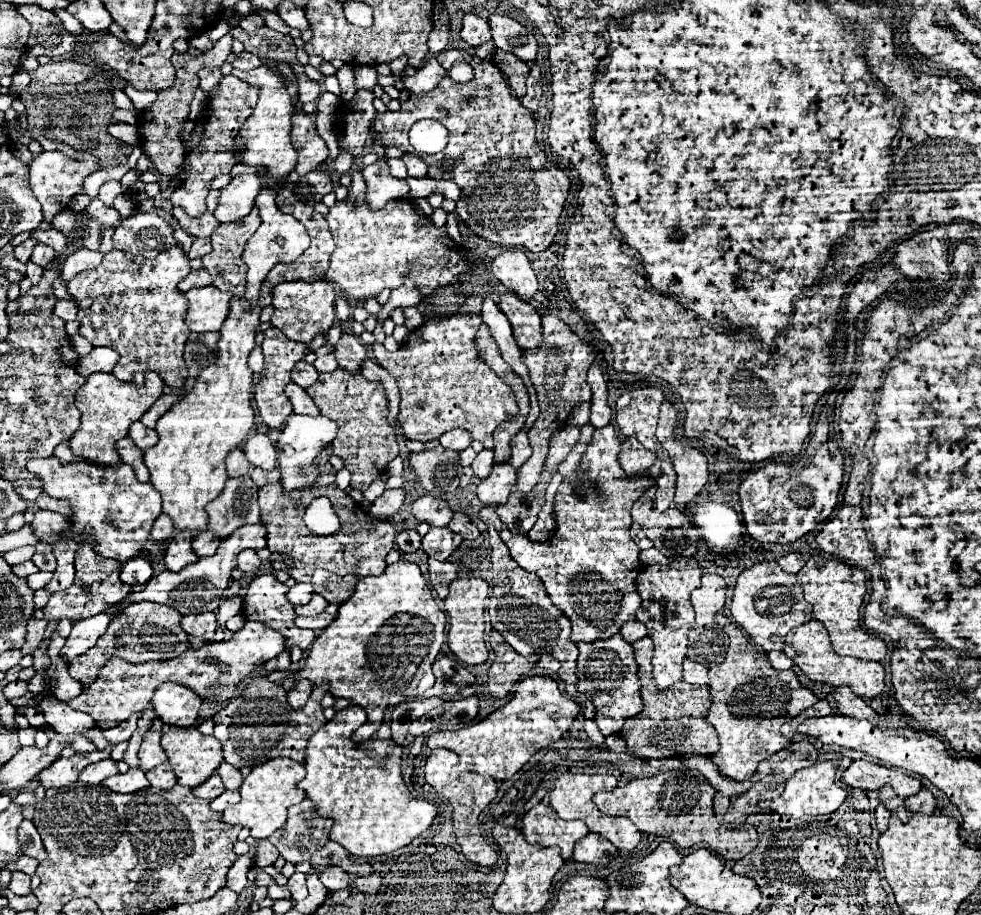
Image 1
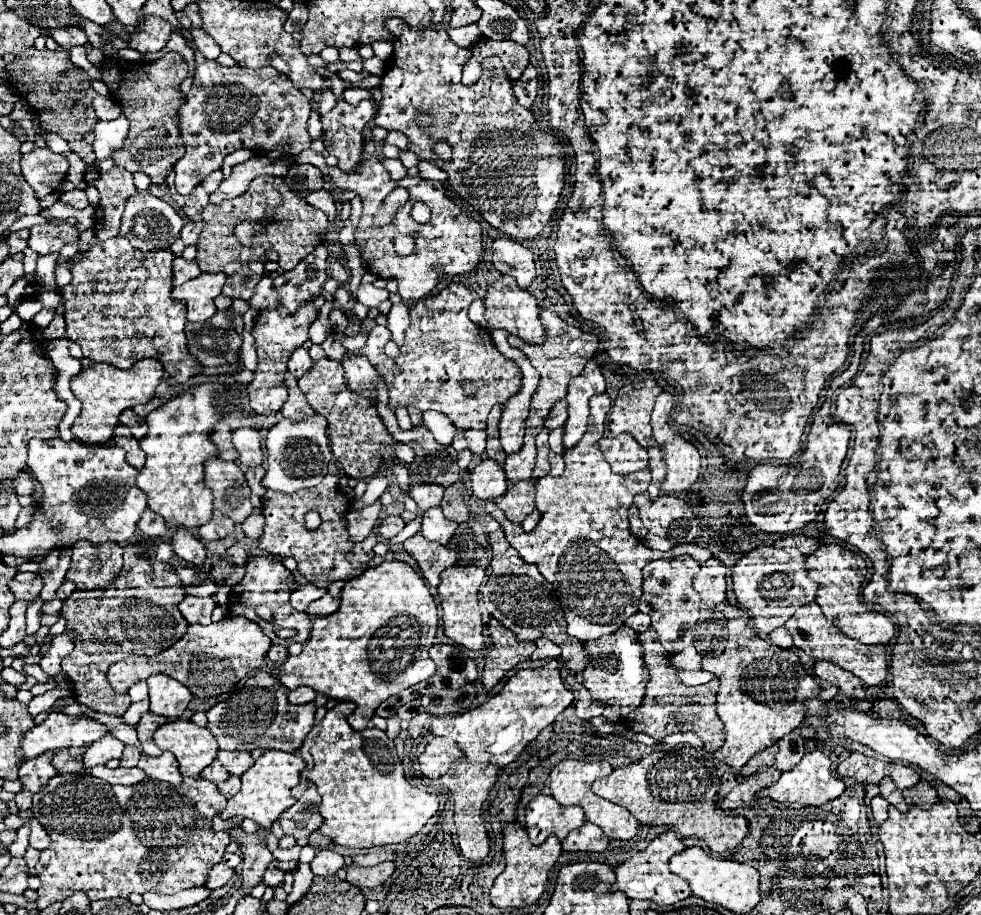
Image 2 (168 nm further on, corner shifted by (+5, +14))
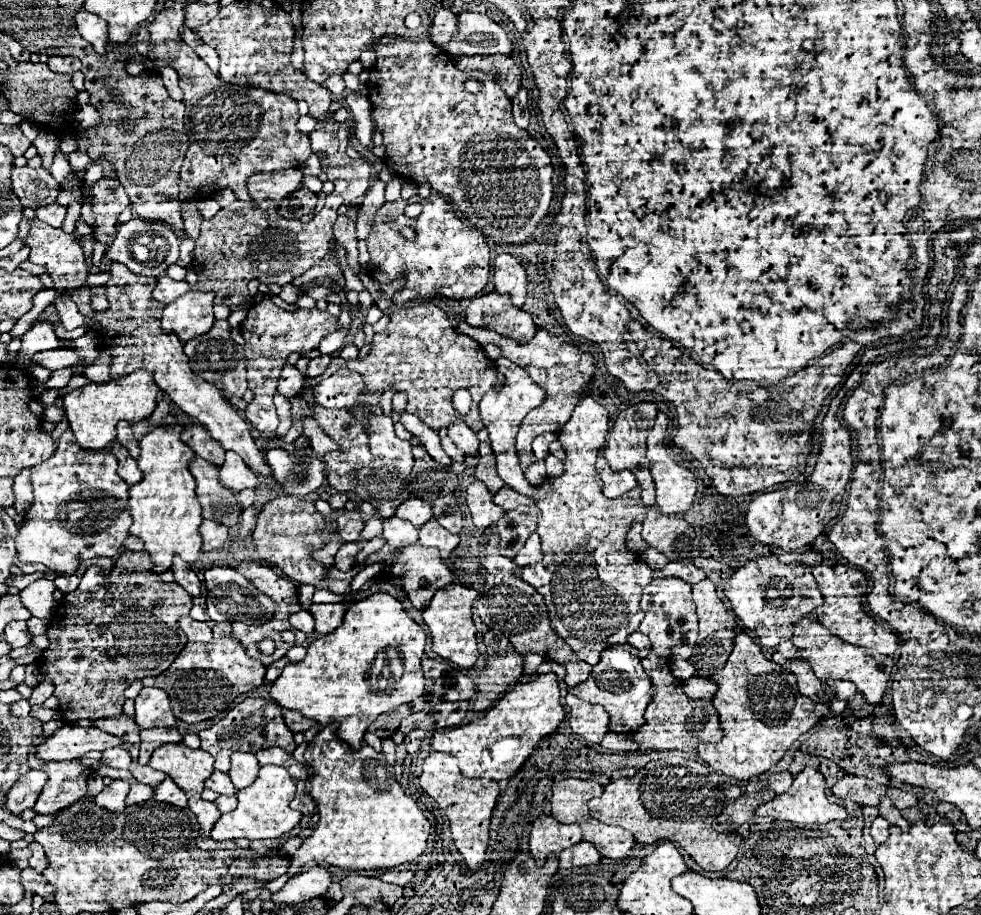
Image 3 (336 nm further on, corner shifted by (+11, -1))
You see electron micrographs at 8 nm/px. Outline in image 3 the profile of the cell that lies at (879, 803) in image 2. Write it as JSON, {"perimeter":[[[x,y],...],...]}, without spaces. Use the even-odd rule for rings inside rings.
{"perimeter":[[[877,816],[871,826],[871,836],[873,836],[875,844],[883,844],[889,838],[889,822],[885,818]]]}

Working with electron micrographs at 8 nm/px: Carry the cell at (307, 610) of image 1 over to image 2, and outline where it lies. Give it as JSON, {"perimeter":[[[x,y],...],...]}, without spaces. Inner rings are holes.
{"perimeter":[[[303,585],[303,587],[299,587],[299,589],[295,589],[293,593],[291,593],[291,607],[295,609],[295,611],[307,611],[307,605],[311,603],[311,601],[315,601],[315,599],[319,599],[319,597],[323,597],[327,593],[327,589],[319,589],[319,587],[315,587],[315,585]]]}

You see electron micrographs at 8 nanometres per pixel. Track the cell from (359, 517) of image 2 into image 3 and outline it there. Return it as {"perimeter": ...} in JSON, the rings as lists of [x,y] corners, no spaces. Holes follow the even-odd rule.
{"perimeter":[[[345,542],[339,552],[335,554],[335,566],[345,572],[349,570],[351,566],[355,566],[355,558],[357,558],[357,552],[361,550],[361,542]]]}

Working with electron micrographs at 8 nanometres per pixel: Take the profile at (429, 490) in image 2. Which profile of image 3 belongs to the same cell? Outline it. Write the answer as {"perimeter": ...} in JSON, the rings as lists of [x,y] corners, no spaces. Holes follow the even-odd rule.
{"perimeter":[[[409,498],[409,500],[405,500],[405,502],[397,508],[395,516],[399,516],[399,518],[411,522],[415,528],[421,528],[427,520],[433,518],[433,512],[431,512],[431,504],[429,504],[429,502],[419,500],[419,498]]]}

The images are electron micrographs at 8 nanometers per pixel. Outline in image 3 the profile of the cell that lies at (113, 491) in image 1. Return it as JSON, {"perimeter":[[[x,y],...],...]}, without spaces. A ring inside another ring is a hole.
{"perimeter":[[[67,430],[57,442],[57,450],[51,458],[31,468],[33,504],[25,516],[23,526],[15,538],[19,560],[31,564],[45,564],[57,574],[73,574],[83,560],[93,556],[117,556],[123,550],[123,542],[129,536],[129,484],[117,474],[117,460],[109,452],[85,452],[73,442],[73,432]]]}

